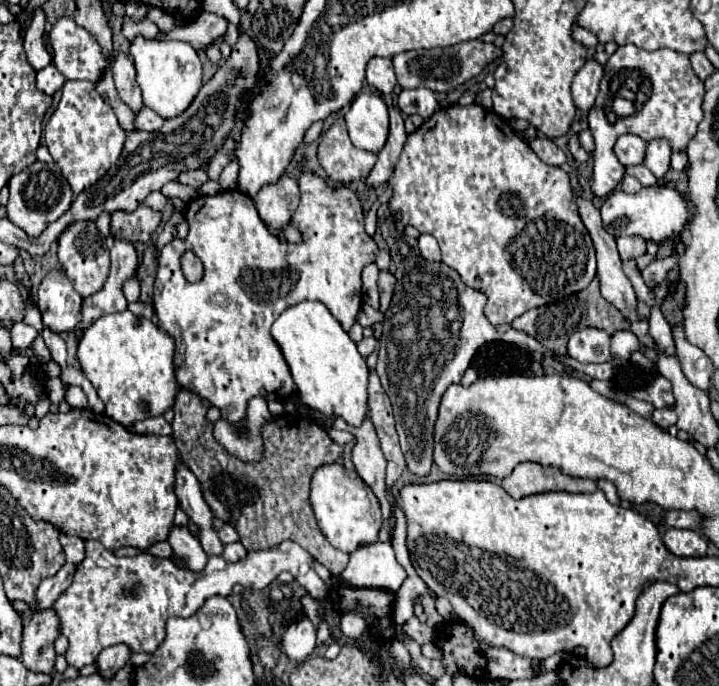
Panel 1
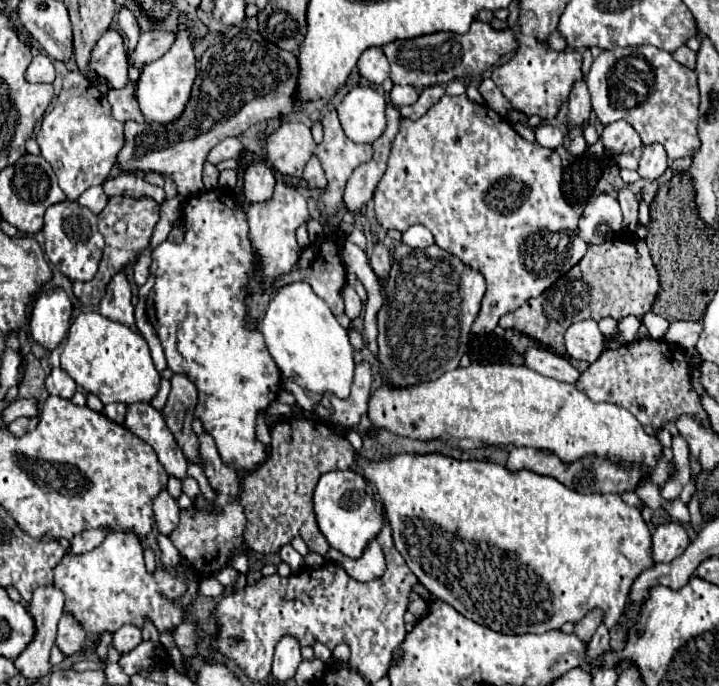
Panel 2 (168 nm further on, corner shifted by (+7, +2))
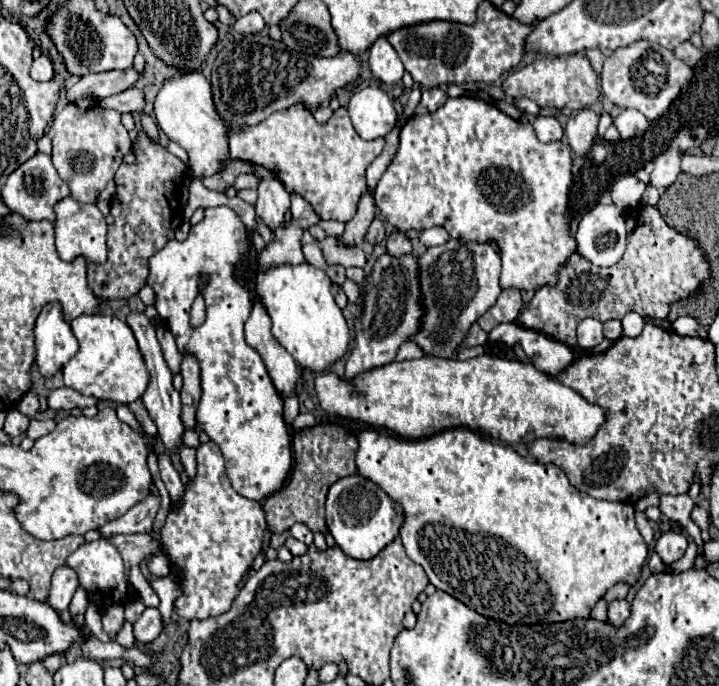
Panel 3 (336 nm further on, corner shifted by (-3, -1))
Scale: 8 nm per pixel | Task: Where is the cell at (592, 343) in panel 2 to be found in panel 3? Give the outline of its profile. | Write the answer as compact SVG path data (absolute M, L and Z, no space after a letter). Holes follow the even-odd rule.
M586 318L578 324L578 344L584 350L592 350L596 348L600 342L604 340L602 334L602 322L594 320L594 318Z

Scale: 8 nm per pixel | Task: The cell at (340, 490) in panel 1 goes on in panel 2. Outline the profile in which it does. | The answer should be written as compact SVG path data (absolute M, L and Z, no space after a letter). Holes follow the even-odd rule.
M328 471L320 477L314 489L314 511L316 521L330 543L330 547L342 551L348 557L360 557L364 545L378 535L382 529L384 507L372 493L368 493L368 483L362 475L354 471Z

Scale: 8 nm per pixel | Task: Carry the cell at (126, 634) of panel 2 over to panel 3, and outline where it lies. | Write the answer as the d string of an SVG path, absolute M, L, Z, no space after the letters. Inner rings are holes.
M146 608L134 624L134 636L140 644L150 644L164 630L162 614L158 608Z

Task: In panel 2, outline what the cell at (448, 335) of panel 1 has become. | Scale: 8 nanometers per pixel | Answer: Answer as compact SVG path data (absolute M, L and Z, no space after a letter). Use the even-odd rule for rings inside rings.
M398 243L392 251L390 277L384 283L384 305L378 311L378 363L384 385L412 387L424 381L434 381L458 367L462 355L468 351L470 327L478 315L486 283L480 273L460 265L456 257L444 253L438 245L426 249L412 249Z

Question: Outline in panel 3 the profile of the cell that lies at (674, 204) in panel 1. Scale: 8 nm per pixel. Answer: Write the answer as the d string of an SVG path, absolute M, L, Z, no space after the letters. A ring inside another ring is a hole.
M596 204L578 224L576 252L594 266L612 266L626 250L626 234L624 212L614 204Z

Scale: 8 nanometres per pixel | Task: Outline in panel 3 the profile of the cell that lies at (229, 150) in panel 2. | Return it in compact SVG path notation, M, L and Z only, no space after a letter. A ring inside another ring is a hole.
M302 102L256 126L240 126L238 132L230 134L232 160L238 158L272 170L284 188L310 202L320 218L340 222L354 218L358 200L366 194L366 168L382 148L384 138L362 140L356 134L346 108L340 106L328 122L318 124Z

